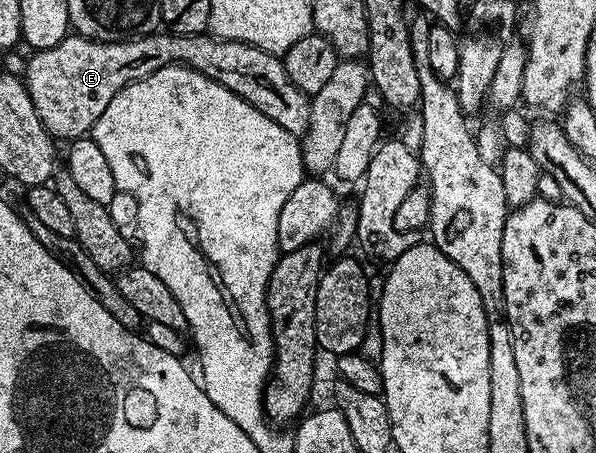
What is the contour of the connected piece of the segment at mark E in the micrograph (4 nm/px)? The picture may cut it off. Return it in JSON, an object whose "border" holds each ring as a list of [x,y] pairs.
{"border":[[[158,30],[151,36],[115,41],[89,40],[85,36],[70,34],[53,48],[34,51],[33,57],[30,55],[26,59],[25,89],[31,94],[31,102],[35,102],[35,110],[49,135],[58,141],[72,142],[92,133],[95,122],[99,122],[99,114],[107,110],[107,102],[111,102],[121,88],[147,78],[155,70],[180,64],[239,94],[239,98],[255,106],[259,114],[267,114],[271,122],[279,122],[279,126],[293,136],[304,136],[309,129],[310,97],[287,78],[284,59],[265,52],[256,43],[216,40],[209,35],[174,36],[168,30]]]}

